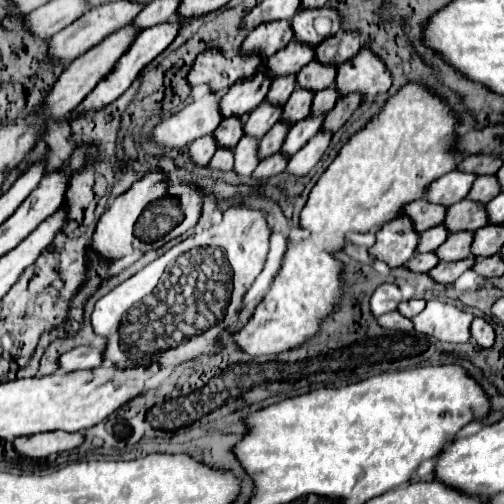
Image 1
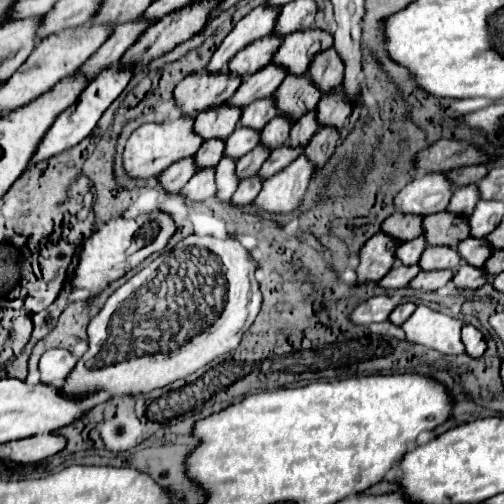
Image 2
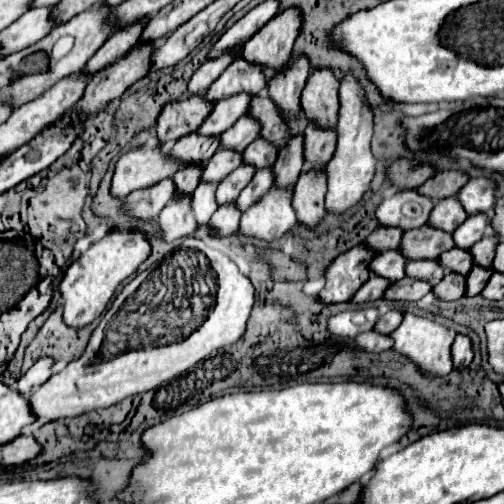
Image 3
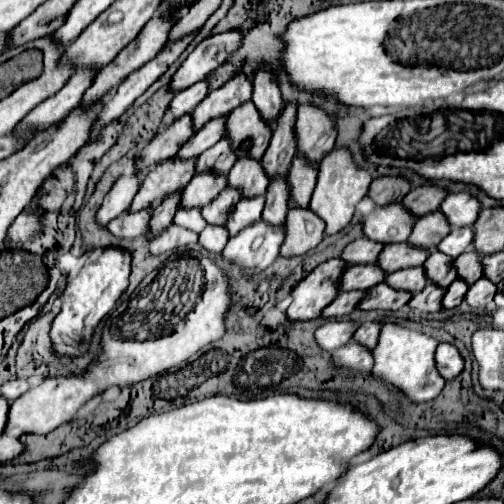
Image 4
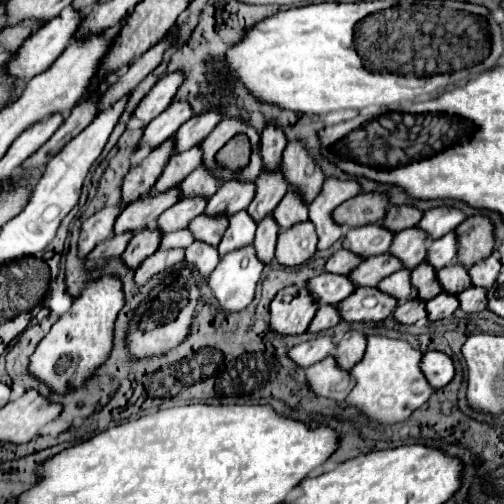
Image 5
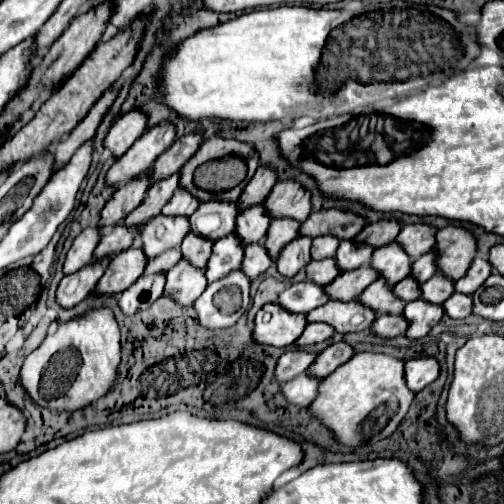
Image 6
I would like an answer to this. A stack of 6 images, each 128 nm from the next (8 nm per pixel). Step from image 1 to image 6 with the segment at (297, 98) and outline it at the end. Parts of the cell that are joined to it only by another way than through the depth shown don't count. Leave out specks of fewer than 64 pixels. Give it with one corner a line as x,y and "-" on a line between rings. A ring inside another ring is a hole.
210,200
198,206
198,210
190,216
192,232
208,236
208,238
222,238
228,236
228,232
234,232
236,228
236,216
240,214
238,200

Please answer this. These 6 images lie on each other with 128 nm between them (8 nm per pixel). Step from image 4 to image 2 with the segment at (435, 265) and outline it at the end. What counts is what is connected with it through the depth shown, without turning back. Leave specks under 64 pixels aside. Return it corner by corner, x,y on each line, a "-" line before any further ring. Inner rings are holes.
466,238
458,244
458,252
470,266
482,268
494,250
486,238

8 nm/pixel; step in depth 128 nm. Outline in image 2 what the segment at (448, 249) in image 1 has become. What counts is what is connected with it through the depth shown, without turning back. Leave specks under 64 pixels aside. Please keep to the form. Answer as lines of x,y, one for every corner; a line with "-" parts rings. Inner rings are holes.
428,246
424,250
424,256
420,258
420,268
422,270
454,270
460,266
460,254
456,248
450,246

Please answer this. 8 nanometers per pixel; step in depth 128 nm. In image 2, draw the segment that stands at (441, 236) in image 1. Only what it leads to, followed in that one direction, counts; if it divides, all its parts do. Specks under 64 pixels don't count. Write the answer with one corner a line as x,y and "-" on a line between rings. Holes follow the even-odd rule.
424,236
400,244
400,248
396,250
398,262
400,262
400,264
416,264
416,262
420,260
422,252
426,250
426,246
428,246
428,244
426,244
426,238
424,238

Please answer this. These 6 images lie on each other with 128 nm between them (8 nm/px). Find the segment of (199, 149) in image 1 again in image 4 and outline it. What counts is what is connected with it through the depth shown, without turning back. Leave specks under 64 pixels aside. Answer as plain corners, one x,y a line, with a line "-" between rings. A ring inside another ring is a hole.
154,204
146,206
144,210
140,212
122,212
118,218
110,220
108,222
108,230
114,234
114,236
120,236
120,238
136,238
136,236
144,236
148,232
148,224
150,224
150,218
152,218
152,212
154,212

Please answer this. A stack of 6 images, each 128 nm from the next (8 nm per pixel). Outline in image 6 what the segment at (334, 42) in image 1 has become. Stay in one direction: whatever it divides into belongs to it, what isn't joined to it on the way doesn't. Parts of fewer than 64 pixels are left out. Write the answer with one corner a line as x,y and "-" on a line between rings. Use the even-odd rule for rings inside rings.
278,180
268,194
266,210
272,218
294,218
306,220
312,212
312,192
306,190
298,180

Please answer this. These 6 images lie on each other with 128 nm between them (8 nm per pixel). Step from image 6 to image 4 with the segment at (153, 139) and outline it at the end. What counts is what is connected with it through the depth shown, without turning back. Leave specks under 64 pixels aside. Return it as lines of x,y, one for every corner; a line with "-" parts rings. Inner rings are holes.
200,80
196,84
192,84
190,88
178,92
170,104
170,112
174,114
174,118
180,118
182,114
190,114
194,112
196,104
208,94
208,80

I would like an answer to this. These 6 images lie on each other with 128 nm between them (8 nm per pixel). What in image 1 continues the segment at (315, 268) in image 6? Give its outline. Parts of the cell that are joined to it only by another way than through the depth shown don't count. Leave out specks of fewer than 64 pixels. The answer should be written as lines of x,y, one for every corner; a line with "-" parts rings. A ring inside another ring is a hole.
414,200
412,204
408,204
408,208
404,208
406,216
412,216
412,220
416,220
416,228
420,228
420,232
442,224
442,220
446,218
446,206
442,204
430,204
428,200

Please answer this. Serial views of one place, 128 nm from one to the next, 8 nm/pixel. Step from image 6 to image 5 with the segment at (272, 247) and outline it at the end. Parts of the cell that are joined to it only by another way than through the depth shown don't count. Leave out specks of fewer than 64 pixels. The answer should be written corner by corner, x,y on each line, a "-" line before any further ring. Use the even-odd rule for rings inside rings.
290,186
286,196
276,206
274,216
276,216
278,224
280,224
280,228
290,228
292,224
308,220
308,204
304,202
302,194
296,192
296,188

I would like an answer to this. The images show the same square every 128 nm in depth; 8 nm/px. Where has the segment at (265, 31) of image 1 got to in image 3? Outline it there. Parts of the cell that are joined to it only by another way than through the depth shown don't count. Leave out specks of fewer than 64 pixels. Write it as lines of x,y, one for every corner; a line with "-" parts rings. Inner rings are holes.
238,58
220,74
220,78
212,84
212,88
208,88
208,92
204,96
210,102
218,102
218,100
238,94
238,92
250,92
256,96
264,88
266,88
264,66

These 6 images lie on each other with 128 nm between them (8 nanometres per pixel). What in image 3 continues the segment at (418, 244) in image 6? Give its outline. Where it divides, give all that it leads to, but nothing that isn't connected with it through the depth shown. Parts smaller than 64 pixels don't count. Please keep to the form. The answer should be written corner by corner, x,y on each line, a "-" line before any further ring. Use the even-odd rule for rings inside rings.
470,178
456,198
462,202
466,214
492,212
496,204
496,188
498,184
490,178

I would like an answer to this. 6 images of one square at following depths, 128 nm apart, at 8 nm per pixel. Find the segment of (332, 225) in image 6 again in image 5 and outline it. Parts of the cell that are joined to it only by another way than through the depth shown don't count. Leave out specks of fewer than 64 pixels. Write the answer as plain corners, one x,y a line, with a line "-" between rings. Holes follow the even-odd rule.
362,192
352,200
346,200
336,208
334,218
340,224
348,226
364,226
370,222
378,222
386,216
388,210
388,194
386,192

